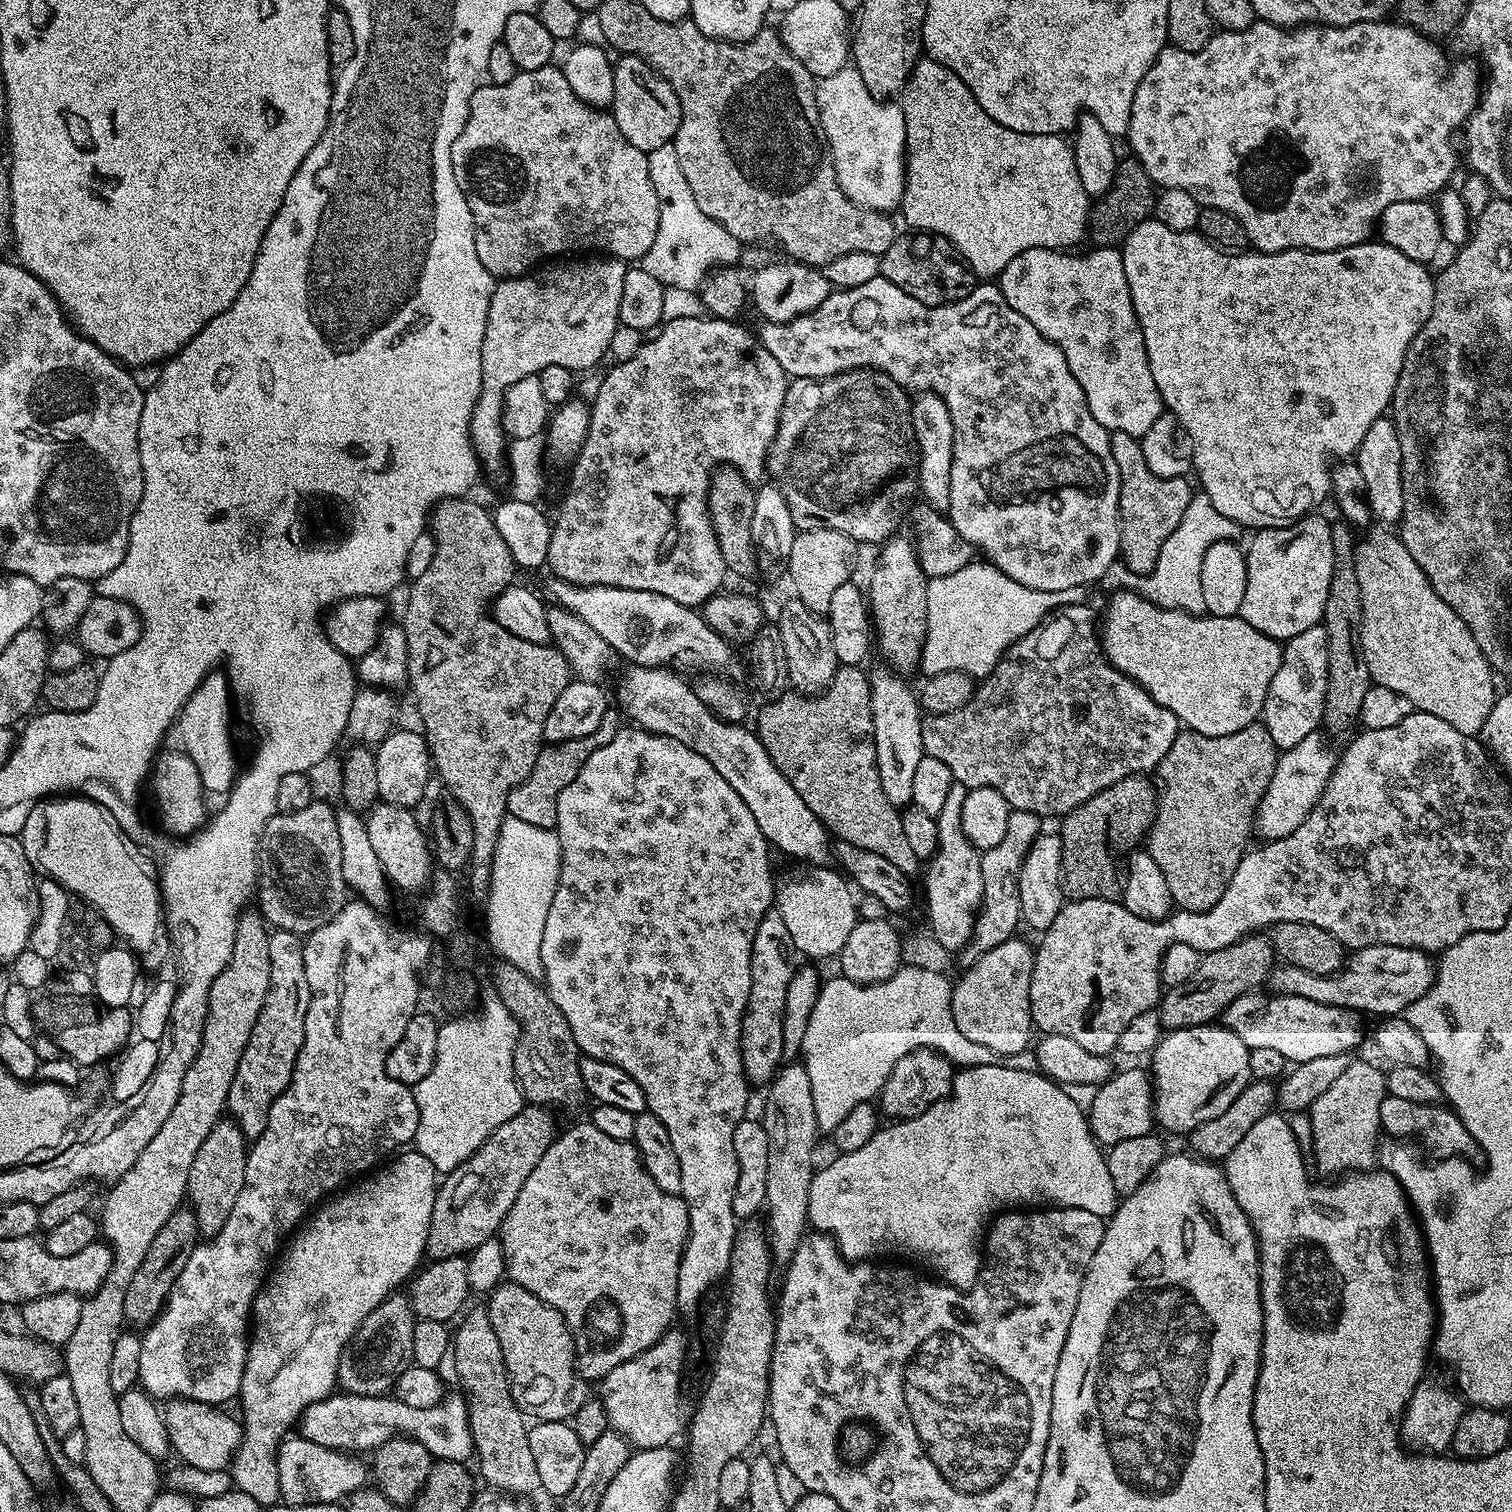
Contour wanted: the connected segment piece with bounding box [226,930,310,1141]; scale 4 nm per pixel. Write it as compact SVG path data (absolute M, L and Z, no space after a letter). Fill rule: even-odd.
M276 930L269 935L268 941L270 942L270 990L262 1002L258 1022L254 1022L254 1030L250 1030L250 1042L246 1042L246 1050L242 1050L242 1062L238 1062L234 1082L230 1082L230 1094L226 1105L227 1115L236 1121L236 1125L249 1141L256 1140L262 1134L262 1130L266 1130L266 1118L270 1114L270 1106L283 1094L292 1080L292 1071L304 1041L306 1010L310 1006L310 982L306 982L304 940L297 933Z

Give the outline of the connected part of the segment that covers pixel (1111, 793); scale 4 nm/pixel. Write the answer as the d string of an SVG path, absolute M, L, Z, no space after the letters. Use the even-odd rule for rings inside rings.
M1133 774L1122 778L1118 782L1114 782L1114 786L1104 788L1098 794L1094 794L1086 802L1079 804L1074 811L1063 817L1061 824L1064 825L1058 829L1058 835L1062 842L1062 870L1060 874L1064 894L1068 900L1085 900L1086 898L1115 900L1121 895L1121 881L1119 879L1116 881L1116 859L1120 855L1123 857L1129 850L1135 849L1139 845L1136 843L1139 840L1141 843L1147 837L1148 829L1152 827L1152 819L1156 816L1158 788L1153 781L1151 784L1148 779L1149 777L1144 774Z

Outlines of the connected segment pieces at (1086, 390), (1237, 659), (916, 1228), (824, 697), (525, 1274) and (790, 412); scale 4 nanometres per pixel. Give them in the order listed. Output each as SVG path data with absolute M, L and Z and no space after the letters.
M1093 247L1091 251L1071 256L1071 251L1055 248L1026 250L1000 272L998 287L1006 302L1014 306L1014 310L1018 310L1018 314L1022 314L1022 318L1038 330L1038 334L1062 350L1078 386L1082 386L1082 394L1096 421L1109 433L1121 432L1139 438L1166 411L1164 399L1160 397L1158 386L1154 386L1154 374L1150 374L1142 330L1134 314L1130 286L1126 282L1124 253L1119 247Z
M1121 590L1107 597L1108 609L1102 612L1102 631L1099 633L1102 651L1122 674L1141 684L1166 710L1179 718L1181 725L1189 732L1221 736L1234 734L1242 726L1250 726L1261 719L1266 694L1284 653L1281 641L1254 630L1250 622L1240 615L1214 617L1209 614L1183 612L1181 608L1160 608L1137 594Z
M974 1066L970 1069L970 1076L972 1081L964 1080L959 1081L958 1086L953 1087L952 1095L946 1100L940 1100L934 1106L930 1106L922 1114L918 1114L914 1118L909 1120L902 1120L899 1122L889 1123L887 1126L881 1127L874 1134L874 1138L870 1138L870 1142L866 1142L866 1146L858 1146L858 1150L853 1152L841 1152L832 1160L824 1169L817 1171L813 1175L810 1182L810 1202L808 1203L808 1222L809 1225L815 1231L822 1232L826 1236L832 1237L836 1241L836 1246L839 1248L840 1253L844 1255L845 1260L849 1262L868 1262L873 1258L884 1258L888 1252L888 1248L892 1248L892 1252L896 1256L905 1256L908 1260L917 1260L921 1264L921 1269L927 1270L933 1277L939 1278L943 1283L950 1285L952 1288L959 1288L961 1290L967 1290L973 1288L976 1285L976 1279L980 1273L982 1267L982 1253L986 1243L986 1229L991 1225L993 1219L1000 1215L1001 1212L1009 1210L1040 1210L1043 1208L1077 1208L1078 1210L1090 1210L1090 1214L1098 1214L1102 1217L1113 1216L1116 1212L1116 1206L1118 1203L1118 1197L1114 1190L1114 1181L1110 1179L1110 1170L1108 1169L1108 1161L1105 1153L1102 1151L1101 1145L1097 1144L1096 1140L1092 1136L1092 1131L1088 1129L1088 1118L1085 1109L1079 1108L1078 1105L1070 1098L1070 1094L1066 1094L1061 1085L1057 1084L1055 1080L1049 1080L1047 1076L1041 1074L1039 1071L1033 1070L1027 1072L1026 1070L1018 1070L1017 1068L1007 1068L1006 1066Z
M845 664L837 667L834 678L830 682L830 686L826 691L820 693L819 696L805 696L795 690L789 690L783 696L775 697L768 705L761 710L756 716L756 724L754 723L754 731L760 737L762 746L766 746L766 754L770 754L770 758L774 762L774 766L778 766L778 770L782 770L782 774L790 782L790 786L794 786L794 790L798 790L798 794L802 794L802 802L806 802L806 806L810 806L810 810L814 810L814 814L823 822L825 828L836 840L844 840L847 844L853 844L855 848L862 850L870 850L874 854L882 854L882 858L886 858L886 862L894 862L894 866L898 866L898 870L902 870L904 875L912 878L915 872L919 873L922 868L922 862L914 854L913 848L908 845L906 834L902 831L902 822L900 821L900 812L893 808L891 802L886 798L886 794L882 794L882 778L878 778L878 766L876 765L876 747L874 746L874 722L872 721L872 682L867 671L863 672L863 667L855 664Z
M591 1122L576 1124L559 1133L555 1142L538 1158L538 1166L530 1170L530 1178L526 1178L522 1190L518 1190L518 1198L514 1198L514 1206L506 1214L498 1233L500 1249L504 1251L504 1270L507 1279L513 1284L530 1290L542 1302L554 1306L562 1314L566 1326L572 1335L576 1347L576 1370L589 1382L599 1381L614 1366L634 1358L650 1346L654 1346L665 1332L673 1327L672 1311L677 1311L676 1291L678 1290L678 1270L680 1255L684 1252L684 1243L688 1237L688 1207L684 1197L675 1192L664 1192L650 1178L644 1168L636 1145L631 1140L610 1138L598 1130Z
M855 368L849 372L839 372L837 376L827 376L825 380L811 380L810 378L796 378L789 383L786 398L782 402L780 411L780 425L774 434L774 442L768 451L767 475L771 483L782 490L782 498L790 506L790 518L794 526L801 532L812 531L815 528L841 531L854 541L868 544L883 545L885 540L897 535L900 515L905 515L906 509L913 503L918 492L916 469L918 457L916 455L916 439L912 433L912 405L909 393L894 378L873 368Z

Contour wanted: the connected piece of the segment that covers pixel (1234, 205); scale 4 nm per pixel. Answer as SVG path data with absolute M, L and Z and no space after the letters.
M1387 19L1367 20L1366 22L1358 22L1350 26L1326 26L1325 24L1310 24L1298 28L1280 28L1276 24L1265 24L1263 22L1254 22L1246 30L1241 32L1225 32L1217 31L1210 38L1210 42L1202 50L1197 52L1187 52L1181 48L1173 48L1166 46L1158 54L1158 58L1150 66L1150 70L1142 78L1142 82L1138 86L1138 90L1134 94L1134 102L1132 103L1132 113L1130 114L1130 126L1126 143L1132 147L1131 155L1139 160L1141 166L1146 170L1146 174L1150 174L1152 183L1161 189L1173 188L1174 190L1186 190L1187 194L1197 200L1197 202L1206 208L1217 208L1218 210L1226 210L1226 214L1234 214L1234 218L1238 218L1238 222L1242 222L1242 230L1246 230L1248 235L1248 243L1255 251L1258 252L1285 252L1291 248L1302 248L1310 252L1333 252L1339 248L1346 246L1354 246L1355 244L1363 244L1369 239L1368 236L1373 235L1374 225L1380 219L1380 213L1386 210L1386 206L1390 206L1393 202L1402 202L1403 200L1419 200L1421 198L1431 197L1440 189L1443 189L1448 179L1456 172L1456 152L1452 149L1452 131L1463 129L1468 123L1468 116L1476 109L1480 103L1480 93L1482 91L1482 72L1479 67L1475 68L1468 60L1460 60L1448 72L1448 60L1444 57L1444 52L1439 48L1440 44L1435 39L1429 39L1409 25L1401 22L1393 22L1387 24Z

